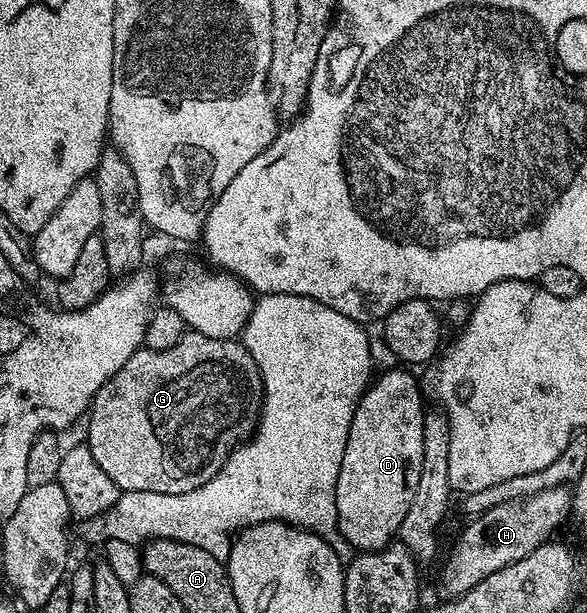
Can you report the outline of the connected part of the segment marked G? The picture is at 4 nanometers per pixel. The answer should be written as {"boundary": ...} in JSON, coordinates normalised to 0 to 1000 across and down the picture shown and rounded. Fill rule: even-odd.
{"boundary":[[[320,540],[313,543],[308,560],[302,560],[302,566],[288,566],[288,573],[261,573],[249,566],[235,569],[220,586],[220,592],[213,592],[213,599],[206,599],[206,605],[199,605],[199,612],[193,612],[187,622],[177,625],[172,638],[165,638],[165,644],[157,651],[153,669],[145,680],[145,688],[148,687],[145,724],[158,739],[158,749],[164,750],[165,759],[179,768],[181,775],[186,775],[186,781],[208,803],[308,808],[356,788],[356,781],[363,781],[363,775],[370,775],[370,768],[376,768],[376,762],[387,752],[387,744],[400,734],[402,726],[416,716],[426,715],[433,706],[434,697],[441,690],[441,670],[446,666],[448,620],[431,579],[424,579],[419,566],[400,553],[371,556],[356,553],[356,546]]]}

